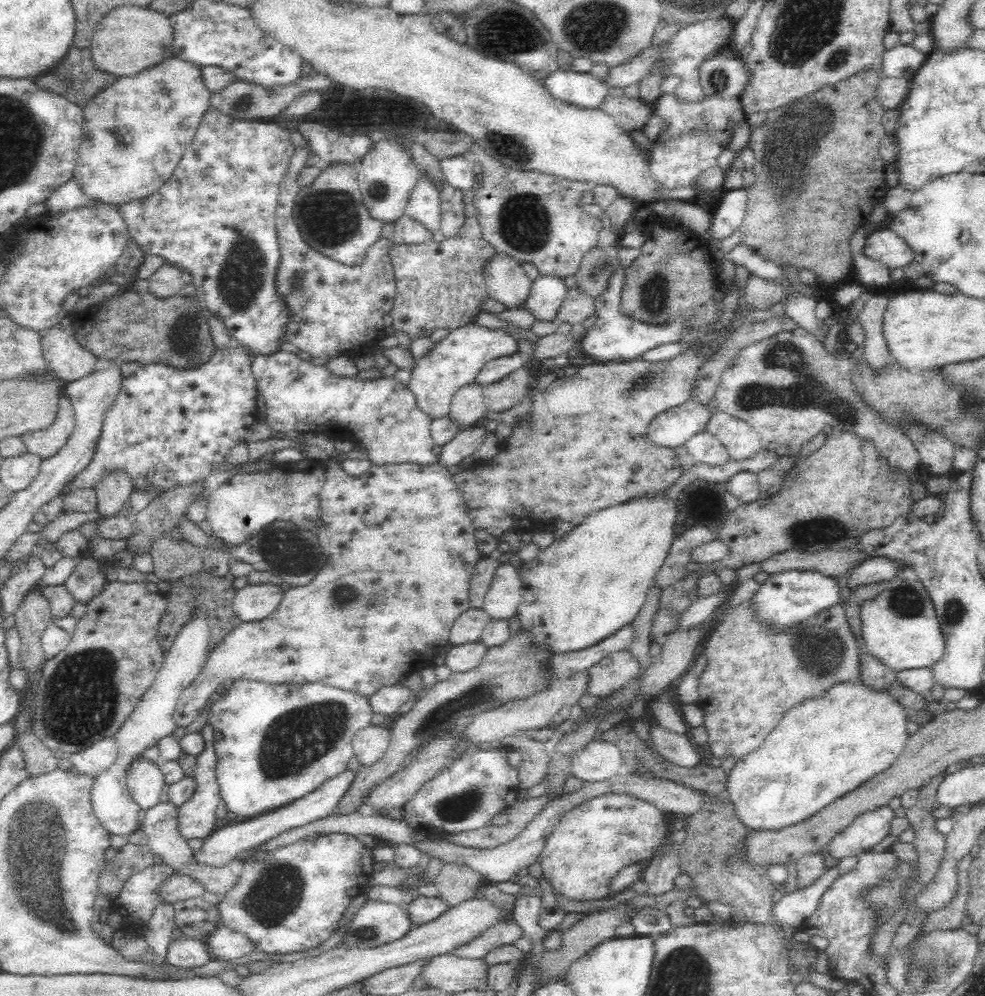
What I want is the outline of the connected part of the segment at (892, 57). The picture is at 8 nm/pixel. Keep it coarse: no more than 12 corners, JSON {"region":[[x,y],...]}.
{"region":[[899,43],[882,58],[883,75],[910,80],[926,57]]}

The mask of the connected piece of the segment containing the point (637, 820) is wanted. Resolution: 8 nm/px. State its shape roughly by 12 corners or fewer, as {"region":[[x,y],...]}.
{"region":[[625,794],[560,816],[537,861],[555,894],[611,897],[667,815]]}

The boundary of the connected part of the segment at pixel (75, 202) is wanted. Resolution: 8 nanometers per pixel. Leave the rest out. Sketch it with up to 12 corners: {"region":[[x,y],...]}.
{"region":[[72,179],[49,196],[44,214],[55,218],[98,204]]}

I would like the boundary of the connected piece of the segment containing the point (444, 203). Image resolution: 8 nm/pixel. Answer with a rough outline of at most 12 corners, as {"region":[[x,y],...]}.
{"region":[[420,170],[438,191],[440,233],[452,238],[466,221],[464,194],[446,177],[433,180]]}

